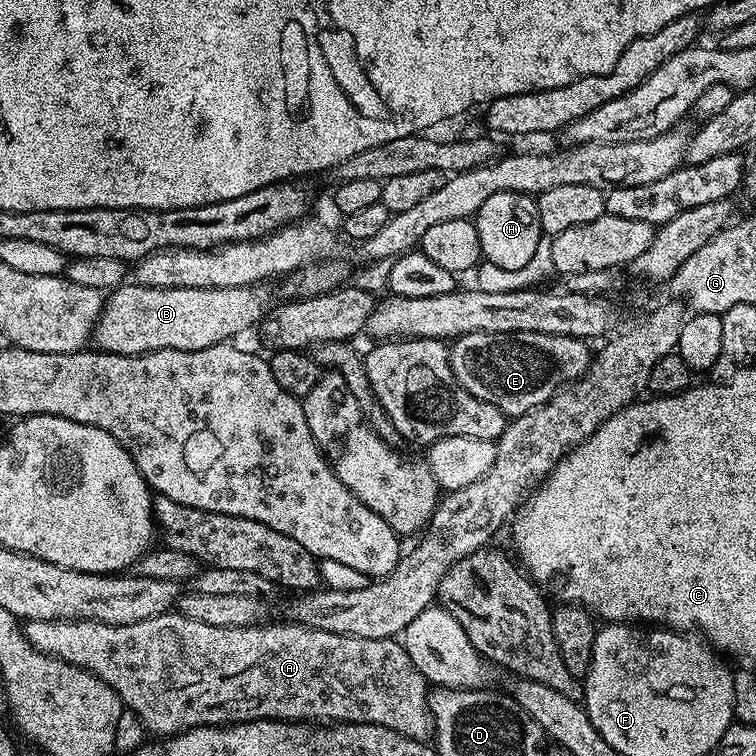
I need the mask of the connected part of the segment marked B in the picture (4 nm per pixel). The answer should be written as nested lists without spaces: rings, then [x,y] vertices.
[[[126,282],[113,289],[93,332],[99,351],[140,356],[158,349],[202,350],[223,344],[248,328],[252,329],[268,312],[271,302],[262,286],[198,288],[144,287]]]

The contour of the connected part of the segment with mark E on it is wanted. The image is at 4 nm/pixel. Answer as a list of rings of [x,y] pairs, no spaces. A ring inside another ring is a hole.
[[[534,331],[490,334],[475,332],[459,336],[449,347],[451,369],[470,394],[497,406],[513,418],[542,406],[561,386],[580,379],[594,359],[583,339],[566,335],[538,334]]]

